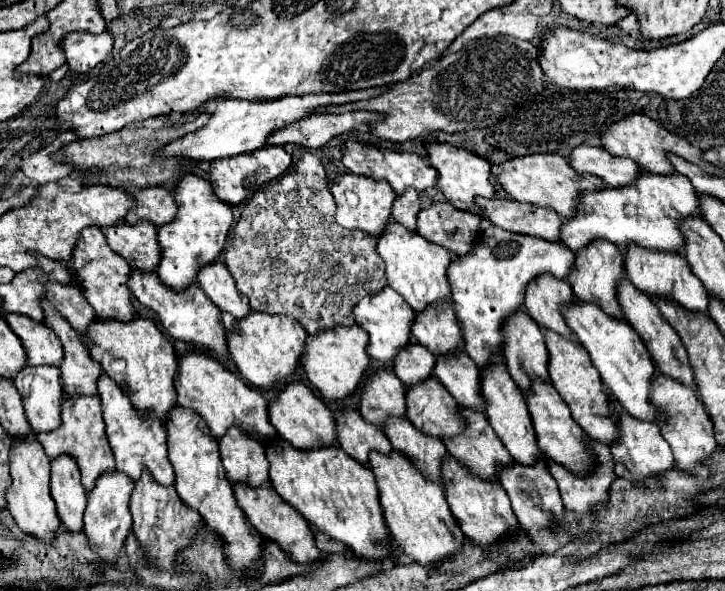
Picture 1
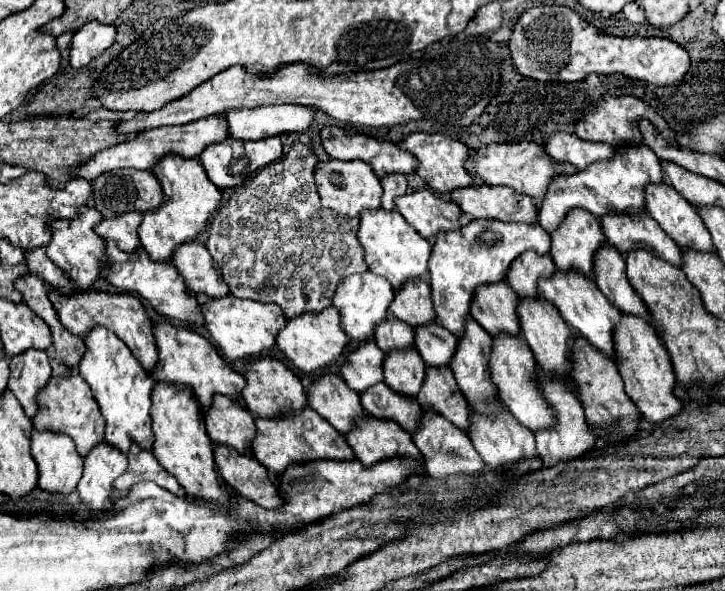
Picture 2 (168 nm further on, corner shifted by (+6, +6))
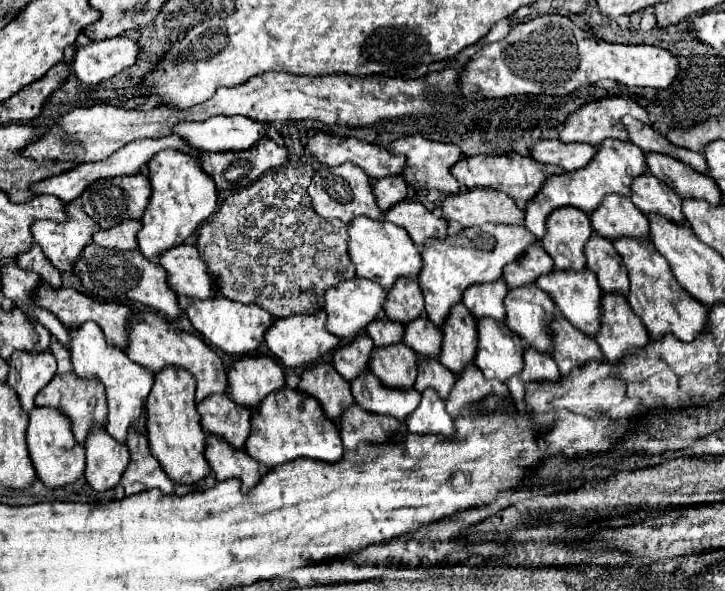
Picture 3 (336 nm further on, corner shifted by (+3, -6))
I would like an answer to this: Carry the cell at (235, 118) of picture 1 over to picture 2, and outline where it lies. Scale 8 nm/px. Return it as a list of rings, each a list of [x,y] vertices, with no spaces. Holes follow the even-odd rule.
[[[219,114],[209,116],[209,118],[201,118],[201,120],[193,120],[193,122],[187,122],[181,126],[161,126],[161,128],[145,130],[145,132],[139,132],[139,136],[129,142],[115,144],[115,146],[99,152],[97,156],[91,156],[83,166],[73,168],[73,178],[95,180],[99,174],[115,170],[115,168],[151,170],[165,154],[179,154],[183,158],[197,158],[209,144],[219,142],[219,140],[227,140],[227,138],[229,138],[227,124],[225,124],[223,116],[219,116]]]

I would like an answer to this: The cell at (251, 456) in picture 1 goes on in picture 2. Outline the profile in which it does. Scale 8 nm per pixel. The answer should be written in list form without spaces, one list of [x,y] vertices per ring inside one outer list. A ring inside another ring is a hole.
[[[215,396],[211,408],[203,414],[207,434],[213,442],[235,448],[237,452],[249,452],[255,438],[253,416],[227,396]]]

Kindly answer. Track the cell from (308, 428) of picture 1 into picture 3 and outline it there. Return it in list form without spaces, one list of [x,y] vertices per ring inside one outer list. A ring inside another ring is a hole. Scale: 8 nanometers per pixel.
[[[268,356],[238,358],[228,370],[232,400],[246,408],[258,408],[266,394],[286,386],[282,368]]]

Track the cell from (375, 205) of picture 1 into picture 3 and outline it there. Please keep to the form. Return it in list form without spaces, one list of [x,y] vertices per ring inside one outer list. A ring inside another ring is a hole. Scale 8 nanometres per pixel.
[[[342,164],[336,168],[322,166],[312,178],[312,184],[308,186],[308,194],[312,198],[314,210],[326,220],[338,218],[342,222],[352,222],[358,216],[368,216],[372,220],[382,218],[382,210],[378,208],[376,196],[372,192],[370,178],[366,176],[366,172],[362,172],[362,168],[354,164]]]

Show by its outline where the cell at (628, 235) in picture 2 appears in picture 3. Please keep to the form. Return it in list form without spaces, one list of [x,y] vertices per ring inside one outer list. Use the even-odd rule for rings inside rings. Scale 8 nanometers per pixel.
[[[606,196],[602,208],[590,214],[590,220],[592,228],[608,240],[638,238],[642,242],[652,242],[648,216],[638,212],[638,208],[634,208],[630,198]]]

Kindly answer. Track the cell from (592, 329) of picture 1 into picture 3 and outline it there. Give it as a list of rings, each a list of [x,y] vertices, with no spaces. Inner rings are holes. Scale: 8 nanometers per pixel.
[[[584,268],[582,272],[566,272],[566,270],[552,270],[546,276],[540,276],[536,280],[536,286],[540,290],[544,290],[554,304],[558,306],[558,310],[562,312],[562,316],[580,332],[584,332],[590,338],[596,338],[600,326],[602,326],[602,288],[594,276],[594,272],[590,272],[588,268]]]

